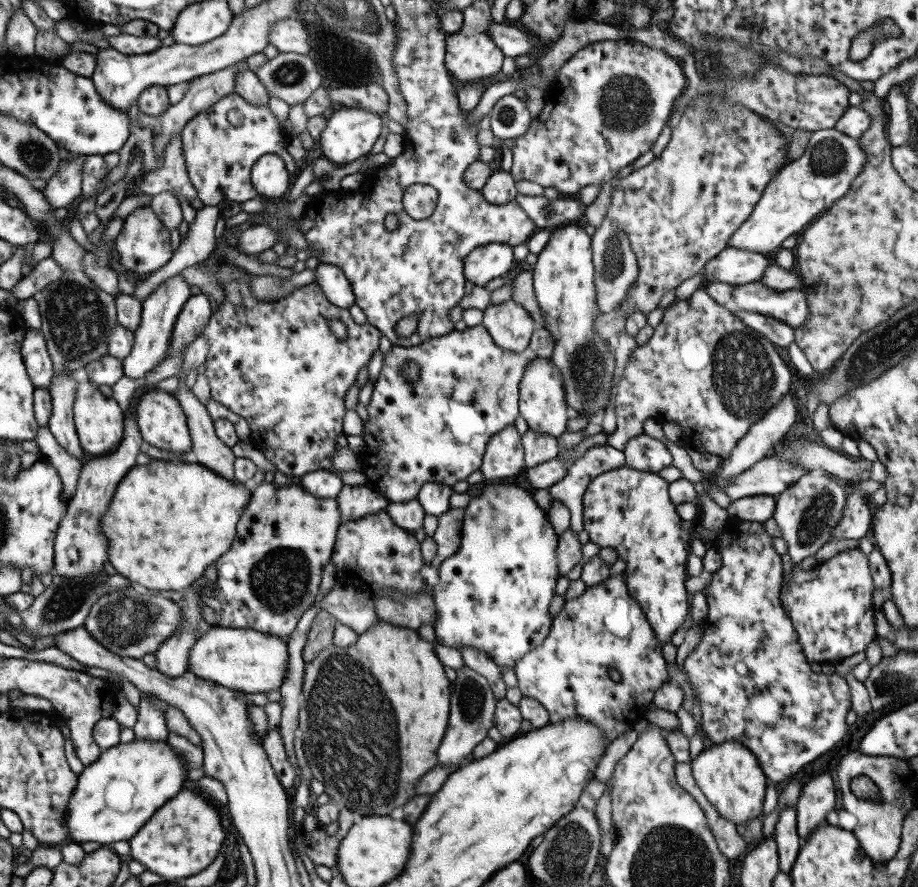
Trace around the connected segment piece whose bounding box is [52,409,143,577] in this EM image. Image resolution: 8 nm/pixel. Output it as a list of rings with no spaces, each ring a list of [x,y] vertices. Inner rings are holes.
[[[132,409],[123,412],[123,438],[114,452],[94,457],[87,464],[83,464],[80,474],[76,479],[76,489],[66,501],[66,509],[63,518],[55,530],[53,540],[53,566],[54,574],[62,577],[80,577],[87,573],[103,571],[103,563],[107,557],[107,542],[103,534],[99,532],[99,516],[107,510],[109,498],[117,486],[117,482],[123,478],[123,474],[133,468],[135,456],[139,451],[142,438],[135,426]]]

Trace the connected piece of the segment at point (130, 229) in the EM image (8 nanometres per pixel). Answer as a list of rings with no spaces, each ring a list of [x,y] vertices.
[[[148,206],[135,208],[124,217],[121,230],[114,240],[114,247],[125,270],[148,277],[169,262],[173,251],[170,245],[170,232]]]

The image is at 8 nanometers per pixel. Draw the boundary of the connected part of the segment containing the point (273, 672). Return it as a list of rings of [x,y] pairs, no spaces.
[[[209,627],[193,643],[188,656],[187,671],[197,678],[241,693],[269,692],[281,687],[288,669],[287,637],[276,637],[250,628]]]

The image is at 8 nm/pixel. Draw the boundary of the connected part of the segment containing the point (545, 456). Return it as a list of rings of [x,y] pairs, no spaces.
[[[527,430],[520,436],[520,442],[524,452],[524,469],[539,466],[558,456],[557,442],[553,436]]]

